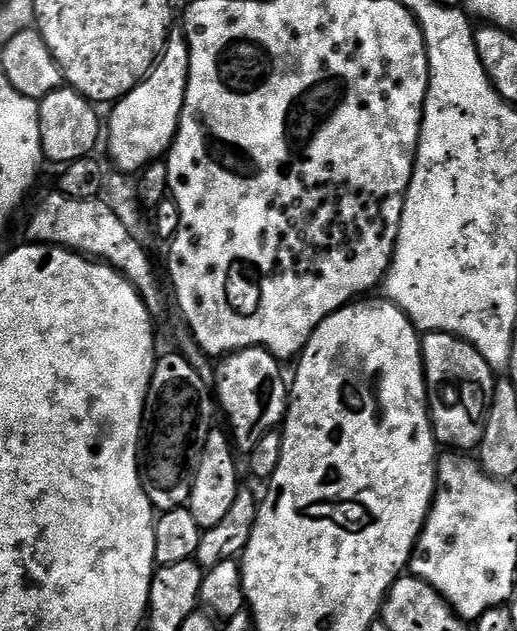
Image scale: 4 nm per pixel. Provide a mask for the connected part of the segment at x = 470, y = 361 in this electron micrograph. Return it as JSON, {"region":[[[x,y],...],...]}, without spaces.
{"region":[[[428,332],[422,337],[423,371],[427,374],[427,403],[436,441],[447,450],[478,449],[485,434],[487,411],[497,383],[496,373],[477,350],[452,332]]]}

